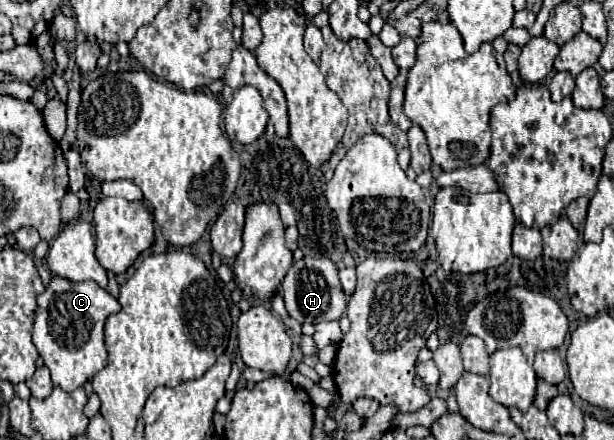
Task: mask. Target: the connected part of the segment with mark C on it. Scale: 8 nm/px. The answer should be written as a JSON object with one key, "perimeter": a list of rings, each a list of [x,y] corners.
{"perimeter":[[[60,276],[50,280],[44,294],[38,296],[32,342],[46,368],[50,368],[54,386],[72,392],[106,366],[108,354],[104,346],[104,322],[118,310],[118,300],[92,280],[70,282]]]}

